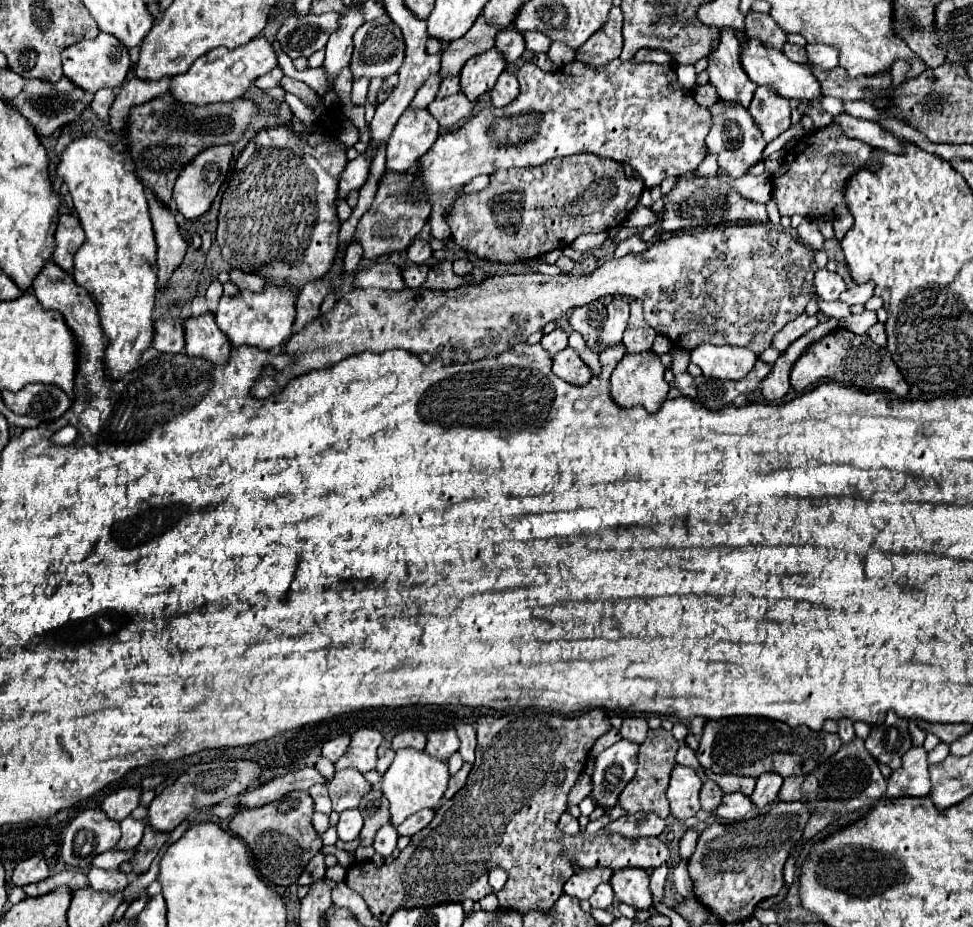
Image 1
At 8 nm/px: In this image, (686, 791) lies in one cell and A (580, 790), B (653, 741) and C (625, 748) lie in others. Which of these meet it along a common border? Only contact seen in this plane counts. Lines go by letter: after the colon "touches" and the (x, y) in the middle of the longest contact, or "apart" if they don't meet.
A: apart
B: touches (666, 790)
C: apart

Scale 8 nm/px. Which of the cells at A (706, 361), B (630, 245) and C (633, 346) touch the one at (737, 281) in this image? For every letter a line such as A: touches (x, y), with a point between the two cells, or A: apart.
A: touches (726, 344)
B: touches (629, 253)
C: touches (643, 314)

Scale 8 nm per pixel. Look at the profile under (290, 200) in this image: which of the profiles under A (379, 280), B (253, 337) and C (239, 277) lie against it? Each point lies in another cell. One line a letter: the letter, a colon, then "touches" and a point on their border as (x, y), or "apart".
A: apart
B: touches (281, 288)
C: touches (250, 272)

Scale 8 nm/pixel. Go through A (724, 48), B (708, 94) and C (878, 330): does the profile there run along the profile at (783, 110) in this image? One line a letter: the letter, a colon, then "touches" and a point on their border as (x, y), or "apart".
A: touches (752, 97)
B: apart
C: apart

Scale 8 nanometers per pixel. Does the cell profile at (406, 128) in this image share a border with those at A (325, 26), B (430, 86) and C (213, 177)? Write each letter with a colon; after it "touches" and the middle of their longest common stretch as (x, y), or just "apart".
A: apart
B: touches (416, 109)
C: apart

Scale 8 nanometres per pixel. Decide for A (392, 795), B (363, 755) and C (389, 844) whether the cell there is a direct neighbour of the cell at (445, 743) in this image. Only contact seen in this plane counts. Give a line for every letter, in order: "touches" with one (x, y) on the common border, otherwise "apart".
A: touches (434, 757)
B: apart
C: apart

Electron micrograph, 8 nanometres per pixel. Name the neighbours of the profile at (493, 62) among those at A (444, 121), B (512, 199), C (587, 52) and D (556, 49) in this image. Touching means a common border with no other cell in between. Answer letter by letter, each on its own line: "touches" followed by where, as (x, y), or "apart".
A: touches (466, 96)
B: apart
C: apart
D: apart

